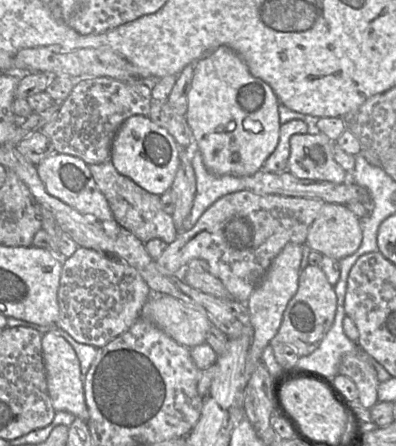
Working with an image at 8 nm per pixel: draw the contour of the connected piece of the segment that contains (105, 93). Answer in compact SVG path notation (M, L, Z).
M110 77L79 80L71 94L62 103L55 119L41 128L52 142L56 153L76 156L87 165L100 164L110 159L112 141L125 120L134 115L149 117L152 102L152 84L129 84Z

